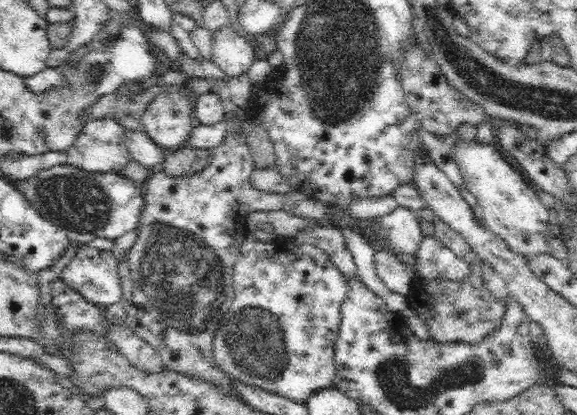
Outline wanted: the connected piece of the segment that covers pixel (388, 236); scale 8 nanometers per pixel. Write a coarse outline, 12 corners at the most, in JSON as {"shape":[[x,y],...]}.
{"shape":[[398,205],[378,220],[394,251],[416,255],[423,239],[416,211]]}

